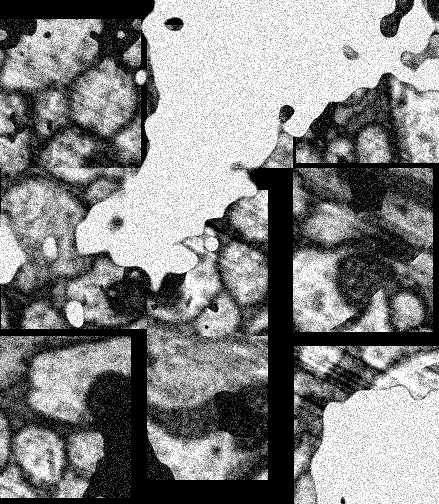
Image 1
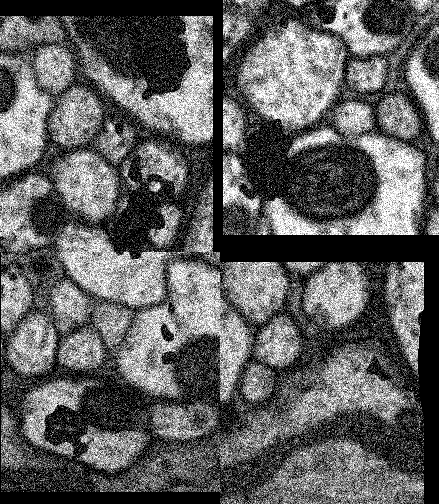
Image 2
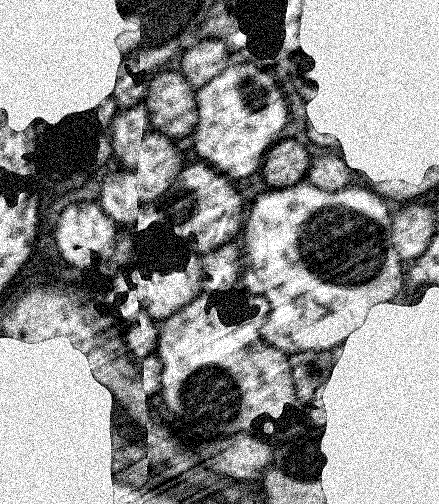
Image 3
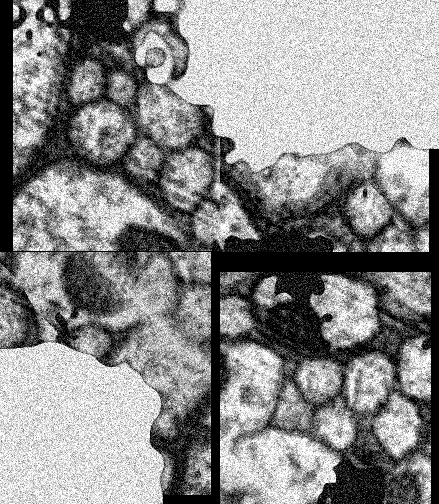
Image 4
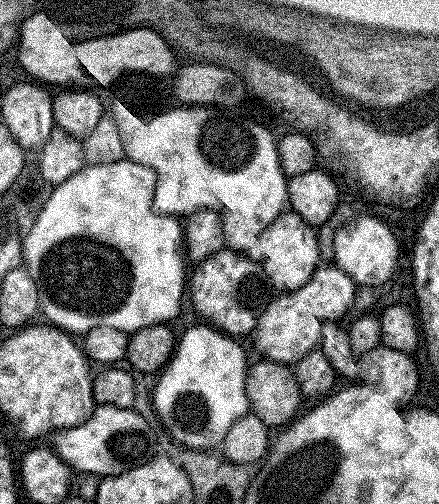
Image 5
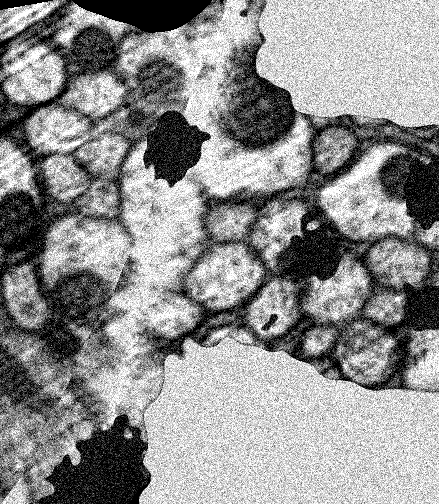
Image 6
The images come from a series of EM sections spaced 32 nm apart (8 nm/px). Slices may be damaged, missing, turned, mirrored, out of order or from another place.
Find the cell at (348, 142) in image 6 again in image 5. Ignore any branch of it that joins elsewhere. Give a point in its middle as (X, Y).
(148, 349)

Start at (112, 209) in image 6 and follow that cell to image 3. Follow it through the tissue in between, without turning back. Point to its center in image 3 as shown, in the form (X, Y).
(310, 369)

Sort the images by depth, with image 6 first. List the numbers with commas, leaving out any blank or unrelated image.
6, 2, 5, 4, 1, 3

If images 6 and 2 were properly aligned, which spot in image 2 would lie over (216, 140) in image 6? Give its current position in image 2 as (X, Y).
(361, 225)

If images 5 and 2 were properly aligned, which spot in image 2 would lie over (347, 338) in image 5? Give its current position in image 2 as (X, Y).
(113, 209)

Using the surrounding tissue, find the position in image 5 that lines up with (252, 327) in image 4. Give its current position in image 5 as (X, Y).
(171, 95)

